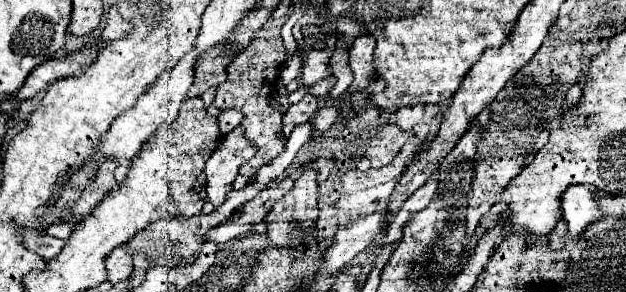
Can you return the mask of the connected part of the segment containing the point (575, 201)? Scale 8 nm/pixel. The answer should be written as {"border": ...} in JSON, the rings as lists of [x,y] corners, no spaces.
{"border":[[[584,184],[570,186],[562,196],[562,214],[568,224],[568,232],[572,238],[584,234],[584,230],[602,220],[602,212],[594,200],[594,190]]]}

